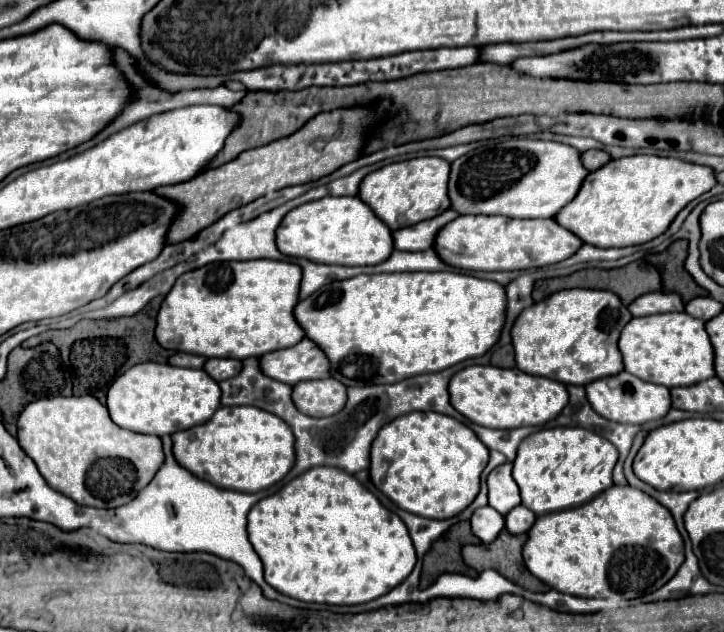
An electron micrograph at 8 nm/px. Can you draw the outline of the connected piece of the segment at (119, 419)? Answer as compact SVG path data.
M139 363L127 369L107 393L111 419L129 431L149 435L169 435L205 423L221 407L221 389L203 369L183 369L169 363Z

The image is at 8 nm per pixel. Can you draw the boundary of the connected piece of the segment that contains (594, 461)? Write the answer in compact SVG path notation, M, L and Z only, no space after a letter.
M553 427L535 431L533 435L523 439L517 451L517 459L513 461L513 479L521 489L521 503L529 507L535 515L547 515L589 503L601 491L609 489L613 485L611 473L615 463L617 463L617 449L607 439L581 427Z

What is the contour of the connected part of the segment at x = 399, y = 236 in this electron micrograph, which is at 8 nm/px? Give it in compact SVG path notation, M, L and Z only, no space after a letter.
M449 209L449 211L443 211L441 215L437 215L433 219L427 219L427 221L421 221L413 227L393 231L395 249L399 249L399 251L427 251L427 249L433 249L437 233L457 217L459 217L459 213Z

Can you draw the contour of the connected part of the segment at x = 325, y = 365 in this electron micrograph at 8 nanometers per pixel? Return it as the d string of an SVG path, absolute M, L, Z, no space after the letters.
M303 339L293 347L273 351L261 357L261 371L281 383L295 385L309 379L331 377L331 363L311 339Z

